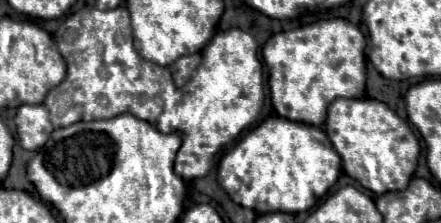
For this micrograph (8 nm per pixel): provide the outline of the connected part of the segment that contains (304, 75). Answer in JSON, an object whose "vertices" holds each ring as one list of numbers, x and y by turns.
{"vertices":[[342,18,320,20,288,32,274,34,264,50,270,68,270,96,274,110,288,120,322,126,332,100,364,98,366,88,366,38,358,26]]}

